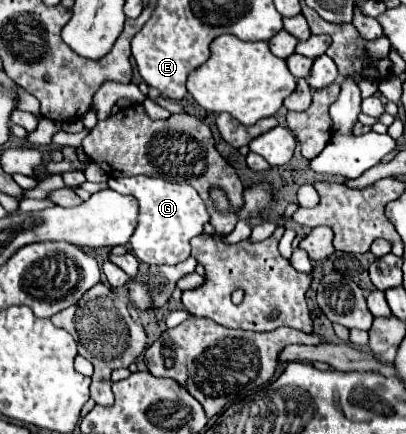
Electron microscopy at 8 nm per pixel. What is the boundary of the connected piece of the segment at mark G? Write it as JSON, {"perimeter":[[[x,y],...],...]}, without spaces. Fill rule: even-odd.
{"perimeter":[[[146,175],[108,179],[108,185],[118,193],[130,193],[138,201],[138,225],[130,239],[130,247],[140,261],[148,265],[176,265],[190,257],[190,239],[202,235],[204,225],[210,223],[206,205],[194,187]]]}

